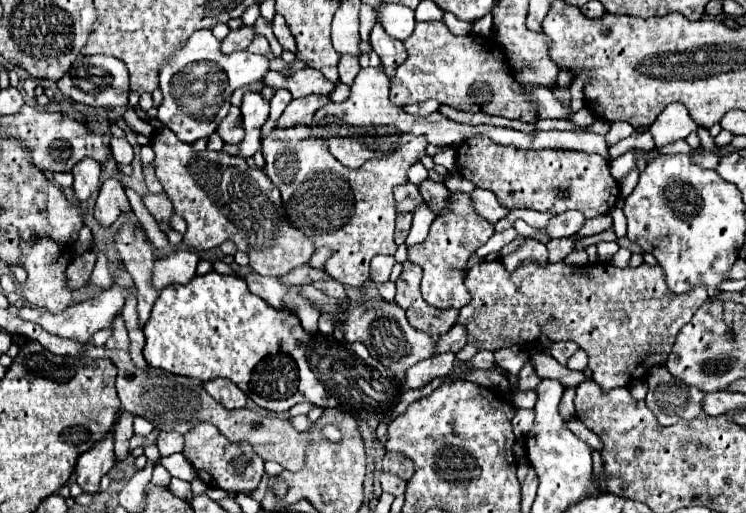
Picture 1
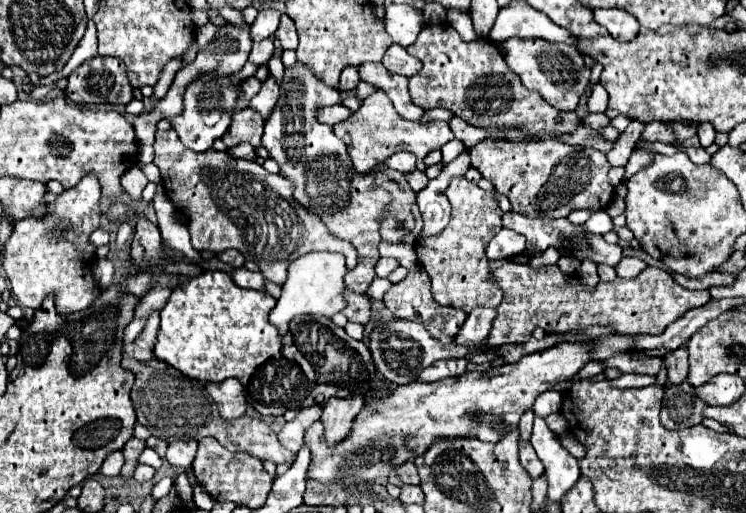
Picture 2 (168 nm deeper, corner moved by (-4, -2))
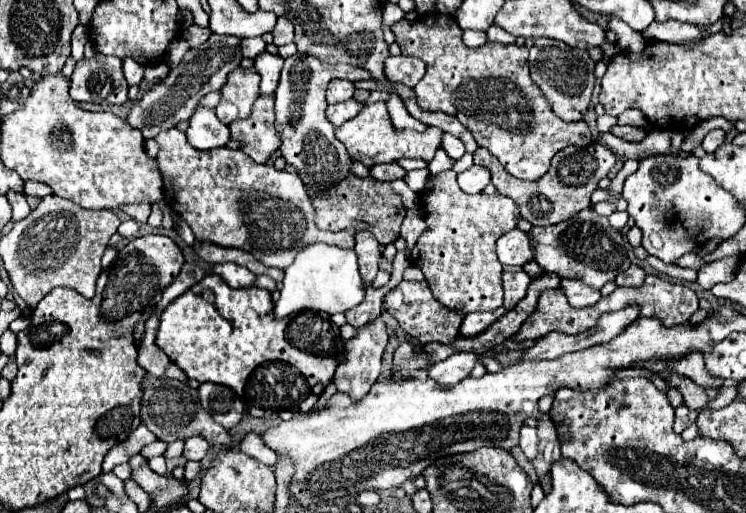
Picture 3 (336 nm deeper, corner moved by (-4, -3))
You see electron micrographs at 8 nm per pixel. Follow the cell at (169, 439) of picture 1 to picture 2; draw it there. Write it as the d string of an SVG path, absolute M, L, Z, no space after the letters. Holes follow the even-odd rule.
M175 440L175 442L169 444L165 458L173 466L189 468L193 458L195 458L195 452L197 452L197 442L195 440Z

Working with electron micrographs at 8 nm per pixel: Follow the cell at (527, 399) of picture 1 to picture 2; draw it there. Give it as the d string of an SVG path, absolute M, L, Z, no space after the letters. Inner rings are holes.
M547 390L547 392L539 394L533 404L533 412L543 418L547 418L549 414L559 412L559 410L561 410L561 394L555 390Z

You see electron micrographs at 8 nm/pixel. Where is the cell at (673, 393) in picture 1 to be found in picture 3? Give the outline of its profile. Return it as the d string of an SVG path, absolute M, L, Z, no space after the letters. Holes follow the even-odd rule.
M685 405L677 407L675 409L675 425L673 425L673 431L675 433L681 433L689 423L693 423L697 419L697 411L689 411Z

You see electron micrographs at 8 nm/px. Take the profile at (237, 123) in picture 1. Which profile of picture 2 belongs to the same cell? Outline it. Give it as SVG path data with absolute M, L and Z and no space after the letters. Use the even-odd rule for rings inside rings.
M243 108L233 114L233 122L221 140L227 148L233 148L243 142L259 146L261 136L263 136L263 118L253 108Z

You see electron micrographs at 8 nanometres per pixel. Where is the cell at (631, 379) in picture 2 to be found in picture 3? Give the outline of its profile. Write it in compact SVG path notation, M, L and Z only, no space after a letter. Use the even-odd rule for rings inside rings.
M671 375L667 379L667 383L675 389L681 391L683 395L683 403L689 407L689 409L703 409L711 399L717 397L719 389L703 389L699 385L695 385L691 379L687 377L681 377L681 375Z

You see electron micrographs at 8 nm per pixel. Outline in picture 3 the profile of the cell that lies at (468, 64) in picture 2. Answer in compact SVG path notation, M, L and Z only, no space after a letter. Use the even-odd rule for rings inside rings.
M439 11L421 15L413 23L401 19L391 31L403 55L425 61L425 77L415 87L421 109L455 115L473 133L477 145L491 151L513 177L535 181L547 173L557 151L569 145L587 147L591 143L585 121L565 123L555 117L551 103L531 81L527 47L487 43L471 49L463 45L463 31L455 17Z

